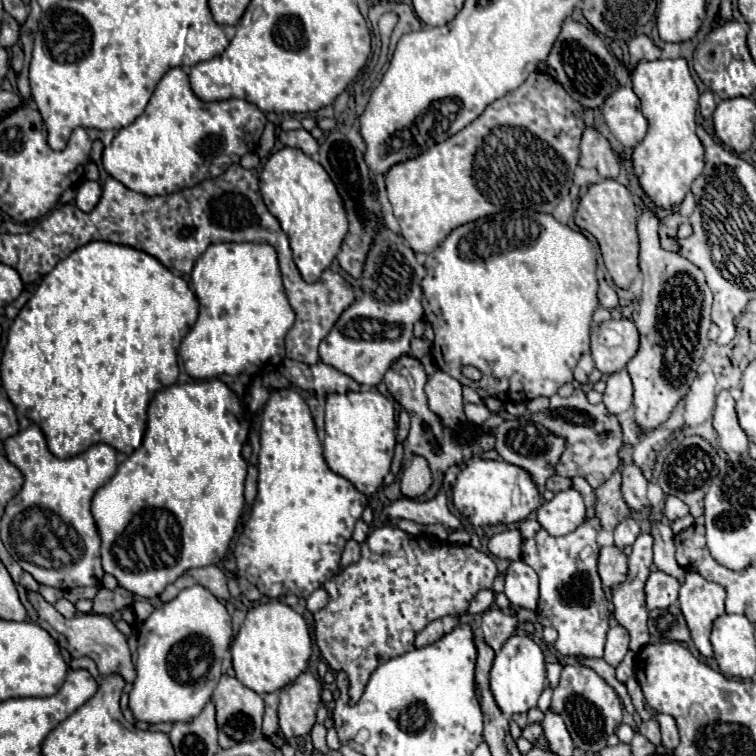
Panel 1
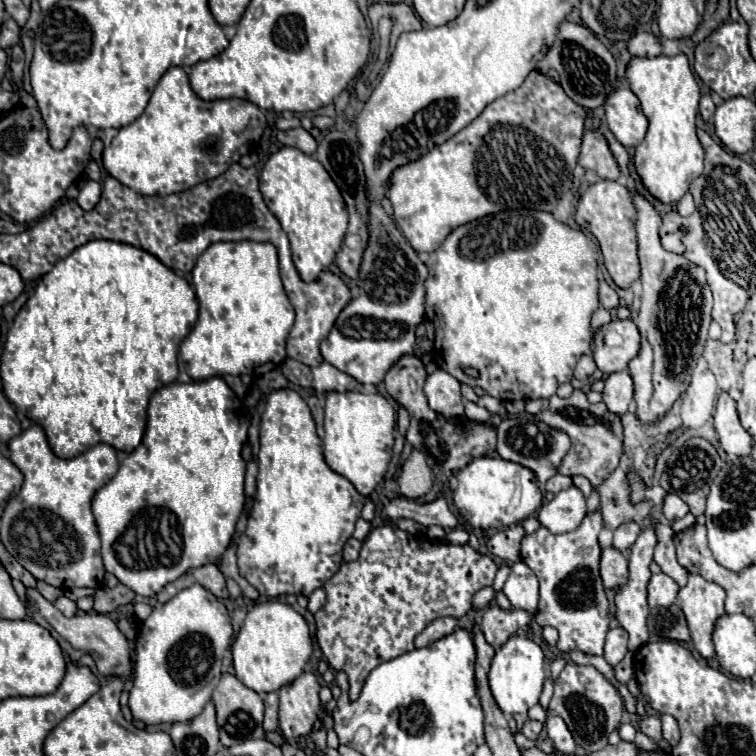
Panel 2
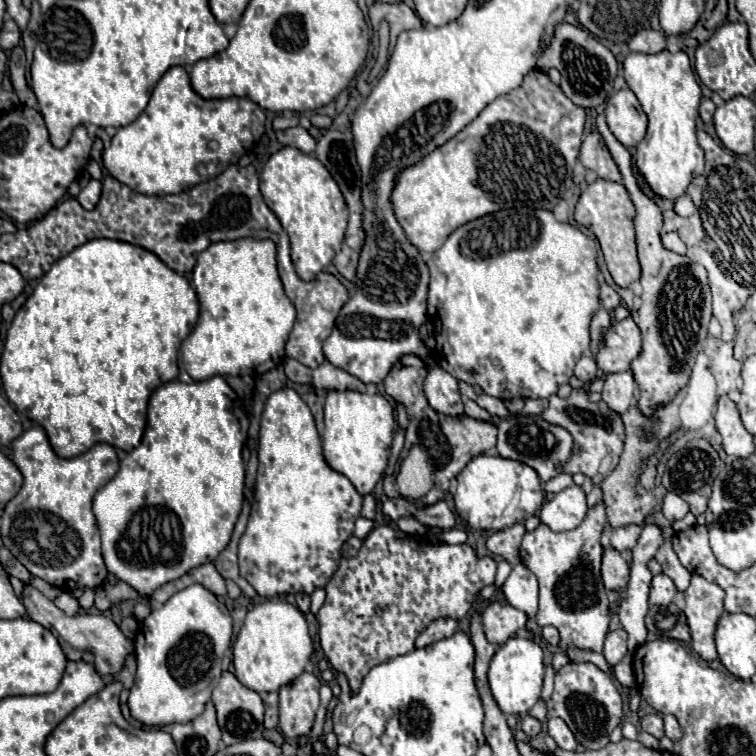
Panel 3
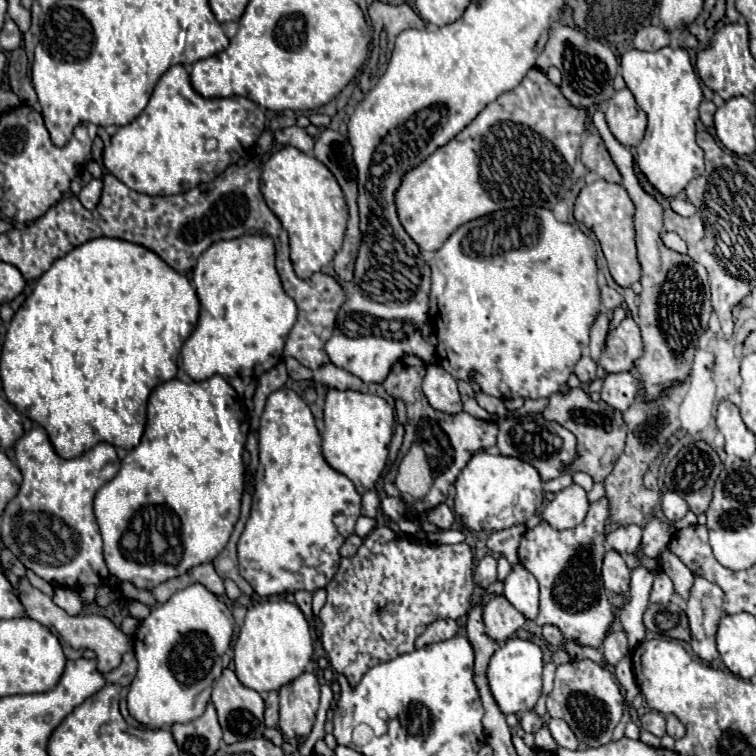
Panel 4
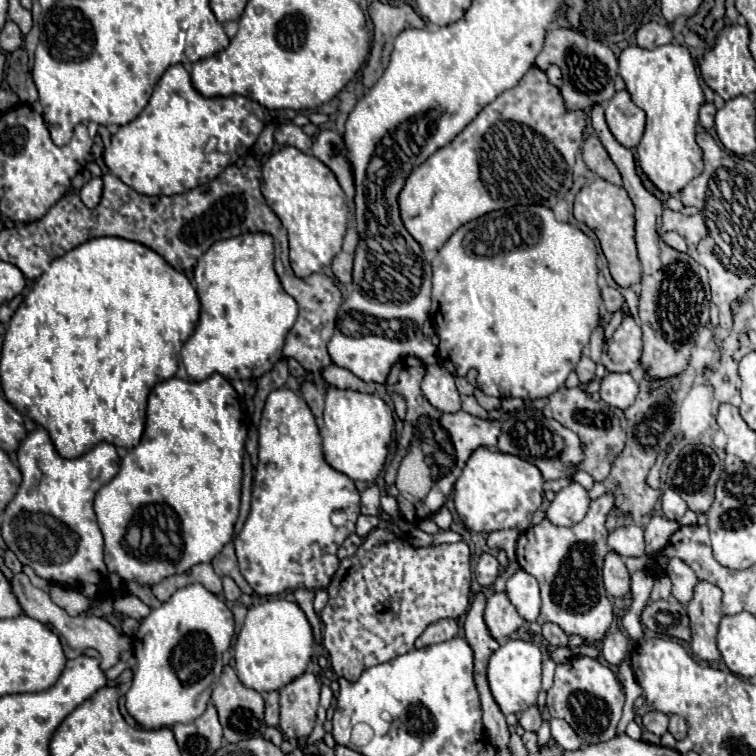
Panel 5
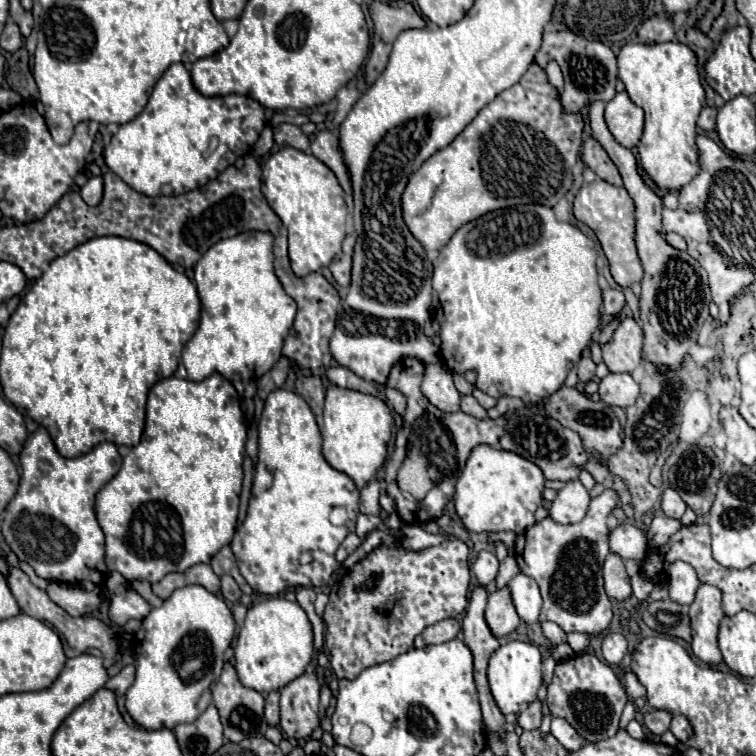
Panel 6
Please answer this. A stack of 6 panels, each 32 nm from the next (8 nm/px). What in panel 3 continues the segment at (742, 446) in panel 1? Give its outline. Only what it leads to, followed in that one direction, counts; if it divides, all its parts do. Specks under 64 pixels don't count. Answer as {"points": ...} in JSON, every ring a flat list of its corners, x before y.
{"points":[[722,396,718,402,716,428,724,438,722,446,726,454,734,454,738,458,750,458,754,454,754,436,744,428,738,408,728,396]]}

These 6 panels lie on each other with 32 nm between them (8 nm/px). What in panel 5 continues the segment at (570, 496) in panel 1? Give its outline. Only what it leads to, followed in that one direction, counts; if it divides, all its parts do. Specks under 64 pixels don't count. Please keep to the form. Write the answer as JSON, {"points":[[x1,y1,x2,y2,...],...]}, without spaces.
{"points":[[572,480,550,502,546,510,546,518,556,526,572,526,586,516,588,504,590,504,588,492,578,482]]}

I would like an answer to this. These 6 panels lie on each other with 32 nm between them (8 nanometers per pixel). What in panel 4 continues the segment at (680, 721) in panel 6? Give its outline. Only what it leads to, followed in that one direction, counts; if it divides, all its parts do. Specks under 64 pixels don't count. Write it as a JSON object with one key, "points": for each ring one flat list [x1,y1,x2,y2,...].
{"points":[[668,714,666,716,666,720,668,720,668,726,666,726,666,732,674,738,674,740,678,740,678,738,682,738,684,734,686,734,686,728,684,728,684,724,676,718,676,716,672,716,672,714]]}

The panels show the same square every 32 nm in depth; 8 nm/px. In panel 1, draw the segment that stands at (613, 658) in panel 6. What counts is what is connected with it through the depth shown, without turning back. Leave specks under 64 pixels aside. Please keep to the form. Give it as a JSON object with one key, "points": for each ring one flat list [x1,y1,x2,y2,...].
{"points":[[622,626,610,628,608,638,606,638,606,648,604,648,604,660,610,666,618,666,628,652,628,642,630,642,630,636,628,636,626,628,622,628]]}

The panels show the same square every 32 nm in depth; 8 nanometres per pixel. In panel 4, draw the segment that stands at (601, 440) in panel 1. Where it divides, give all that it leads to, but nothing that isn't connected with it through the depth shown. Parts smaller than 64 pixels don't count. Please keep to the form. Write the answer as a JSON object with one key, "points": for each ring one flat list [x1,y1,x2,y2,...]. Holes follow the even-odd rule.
{"points":[[570,388,568,394,552,394,550,404,542,412,546,420,554,420,576,434,578,438,578,458,570,464,572,472,586,472,592,476,594,482,604,482,604,478,612,472,614,462,618,460,620,452,624,450,626,428,622,414,612,410,606,402,594,402,582,388],[604,414,604,420,602,420]]}

